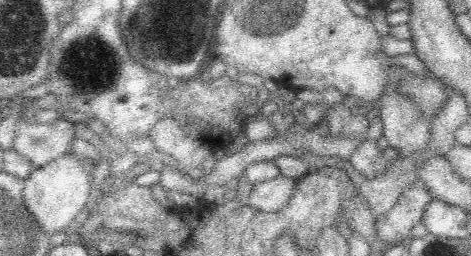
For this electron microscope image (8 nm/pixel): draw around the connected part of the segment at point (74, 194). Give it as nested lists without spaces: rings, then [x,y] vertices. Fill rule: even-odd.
[[[70,152],[40,168],[34,168],[28,178],[23,180],[22,194],[27,209],[34,214],[42,231],[54,235],[65,232],[66,226],[81,220],[86,211],[90,189],[90,175],[82,159]]]

